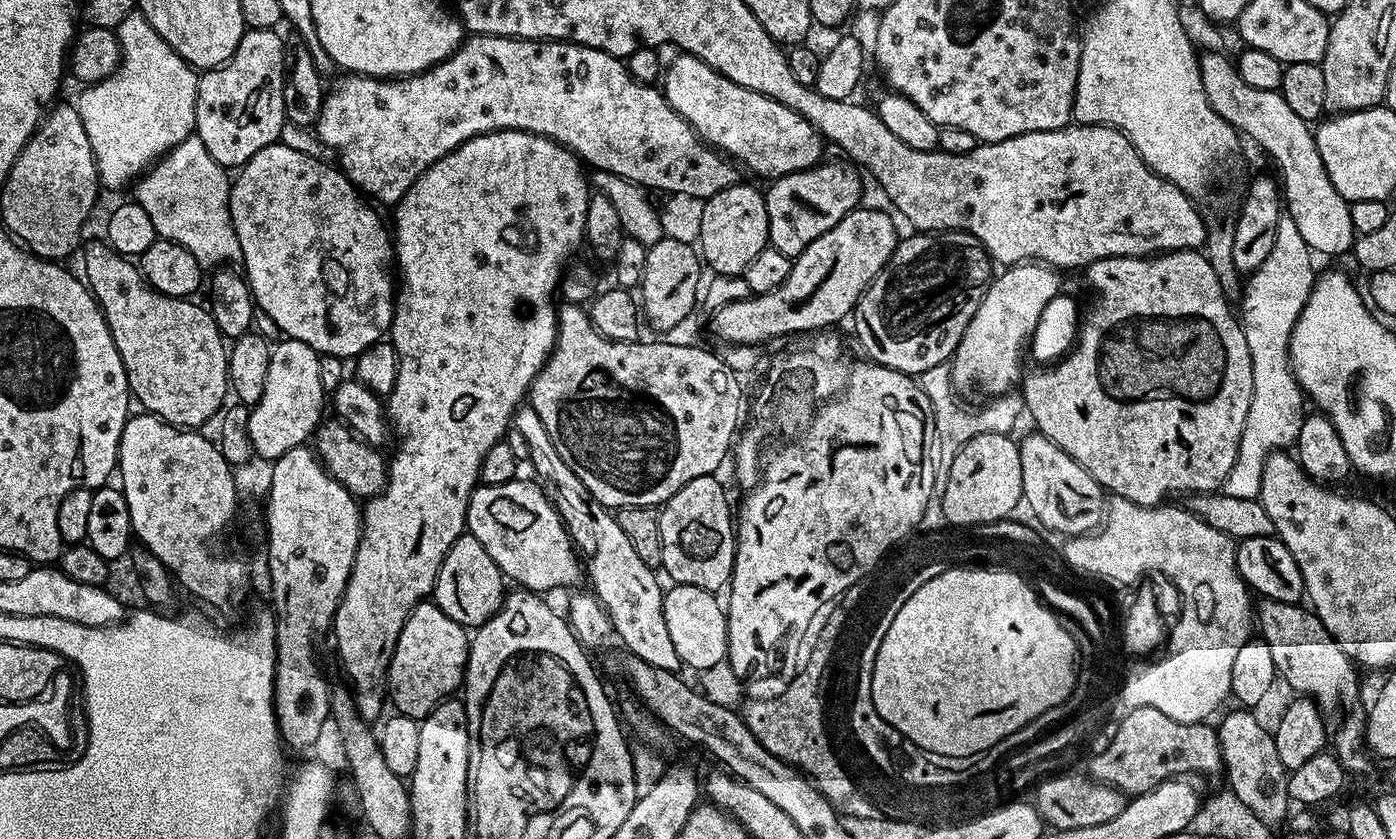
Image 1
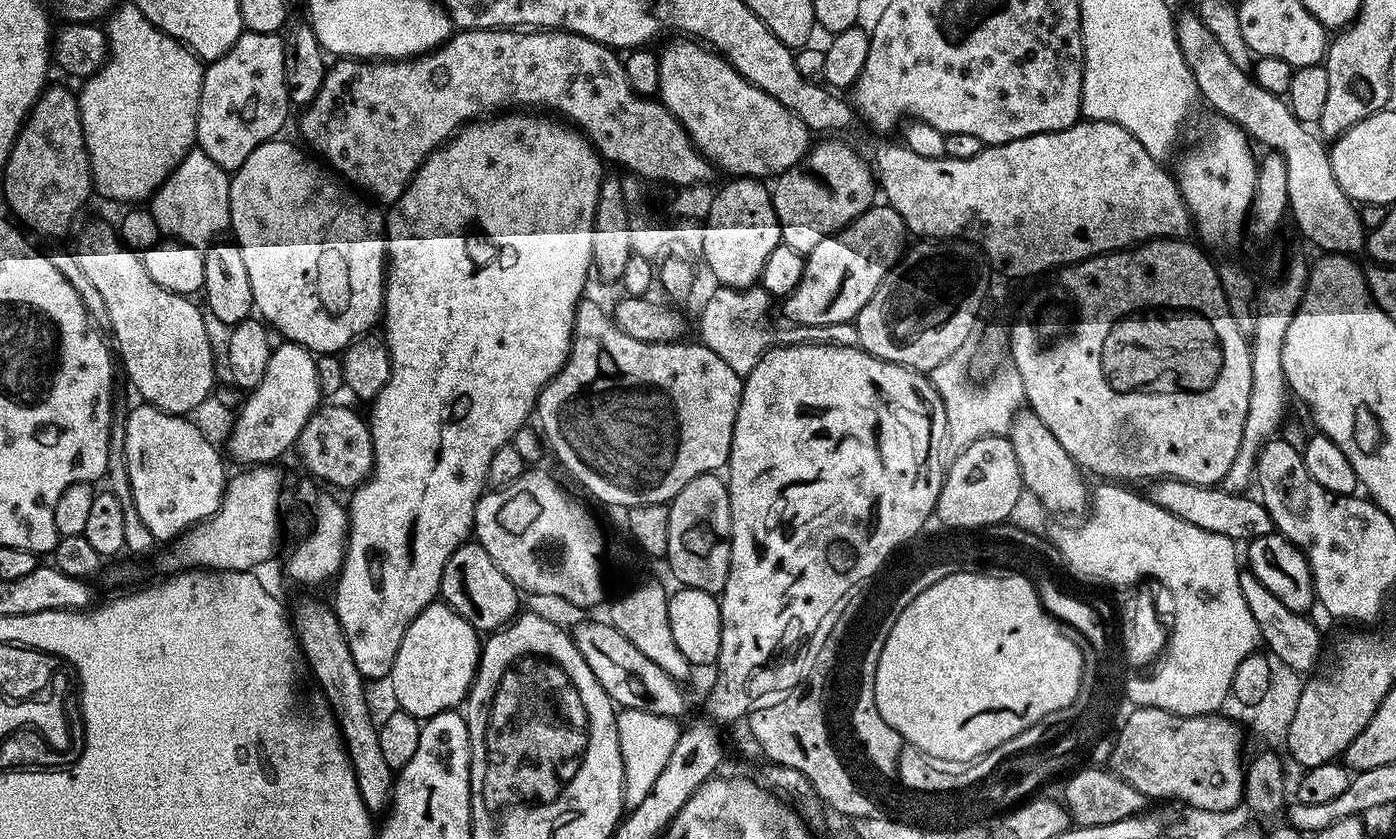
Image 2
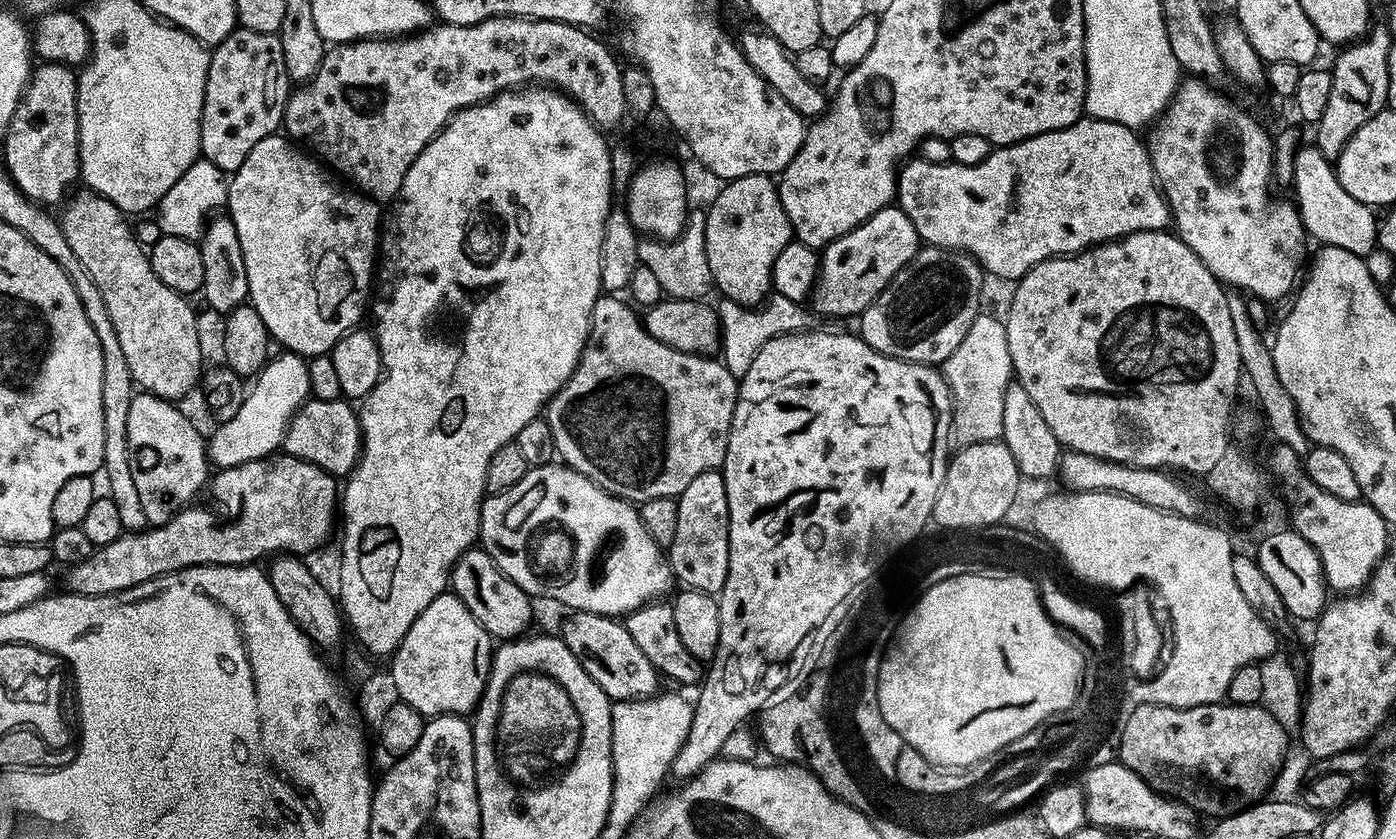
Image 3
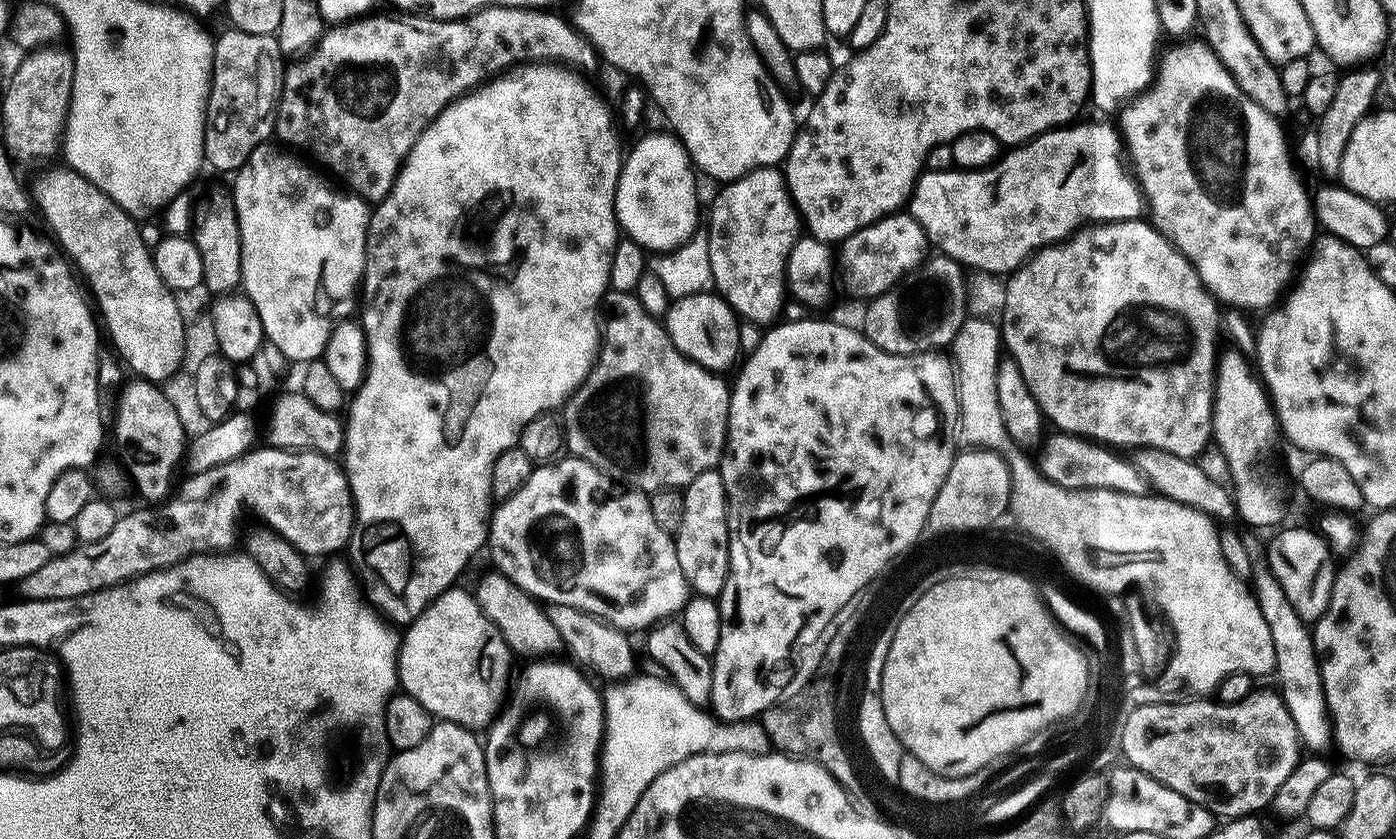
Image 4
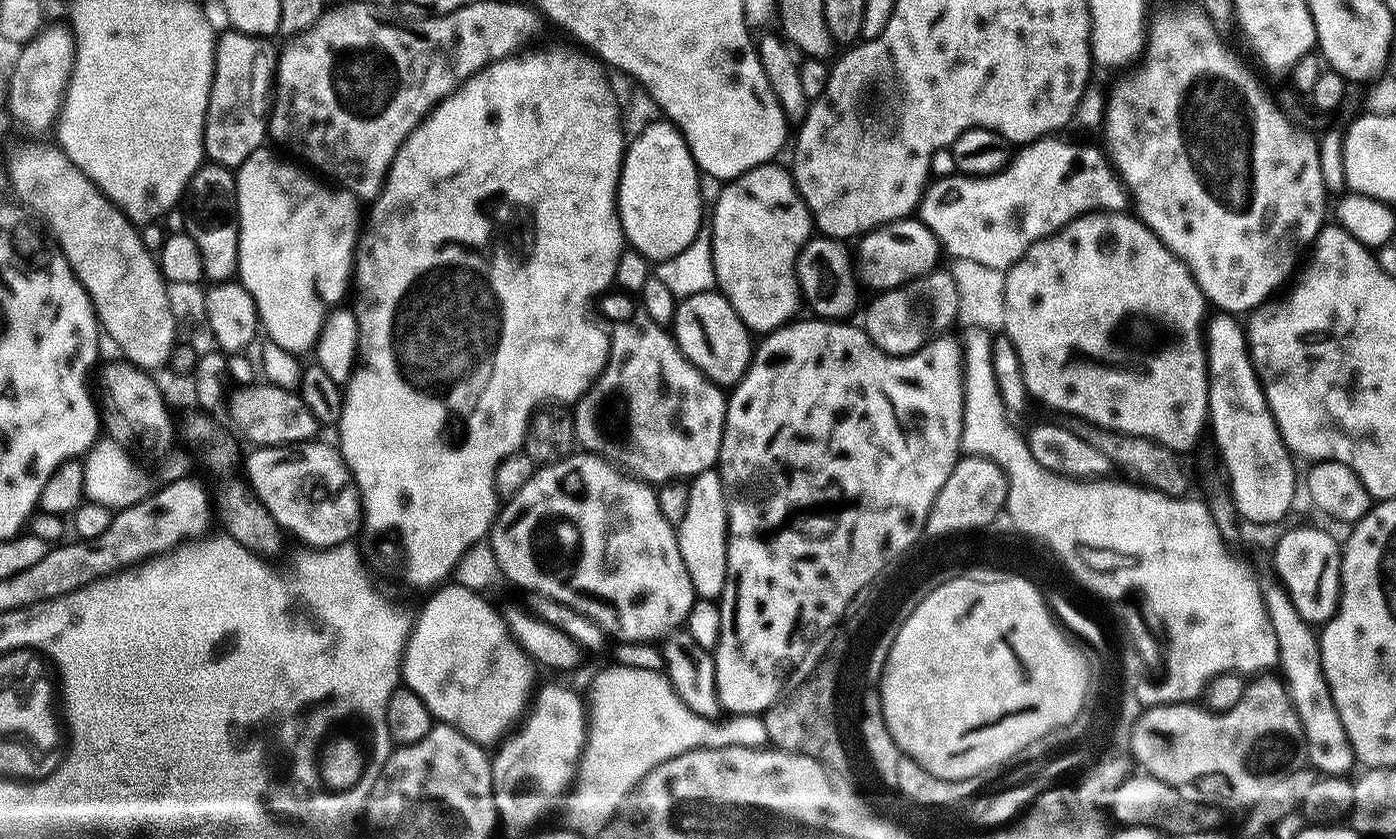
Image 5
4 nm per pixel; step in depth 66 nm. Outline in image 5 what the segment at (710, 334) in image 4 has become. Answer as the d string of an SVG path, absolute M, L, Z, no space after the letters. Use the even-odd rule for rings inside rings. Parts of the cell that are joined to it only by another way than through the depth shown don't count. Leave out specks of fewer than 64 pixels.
M719 290L683 297L676 305L670 331L680 353L714 384L739 384L748 371L748 365L752 363L754 340L751 340L753 337L750 330L744 325L742 318L738 318L734 306L730 306L728 299Z

